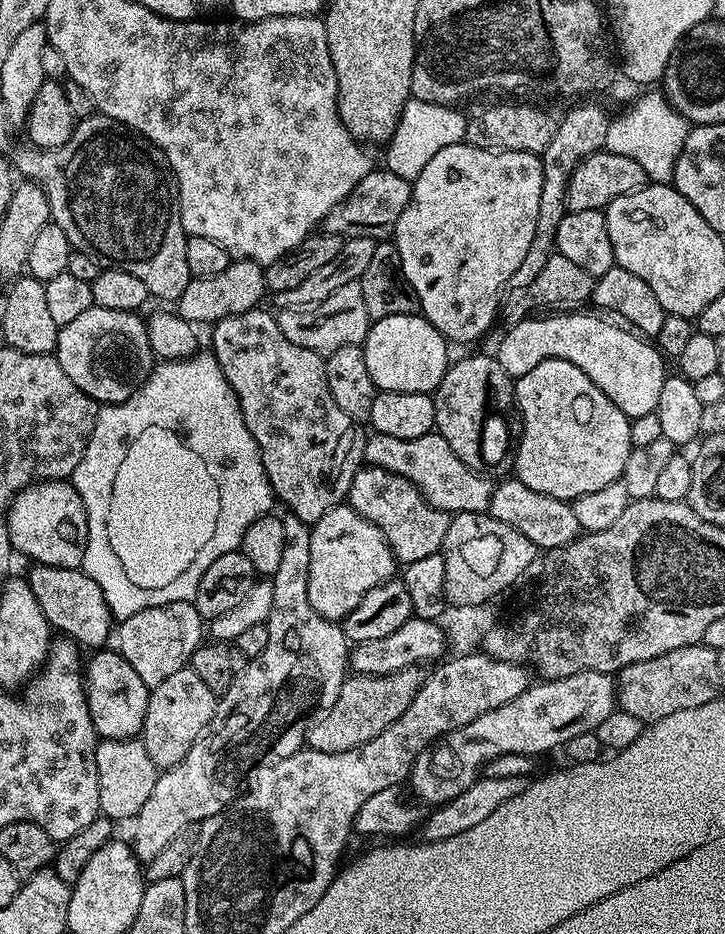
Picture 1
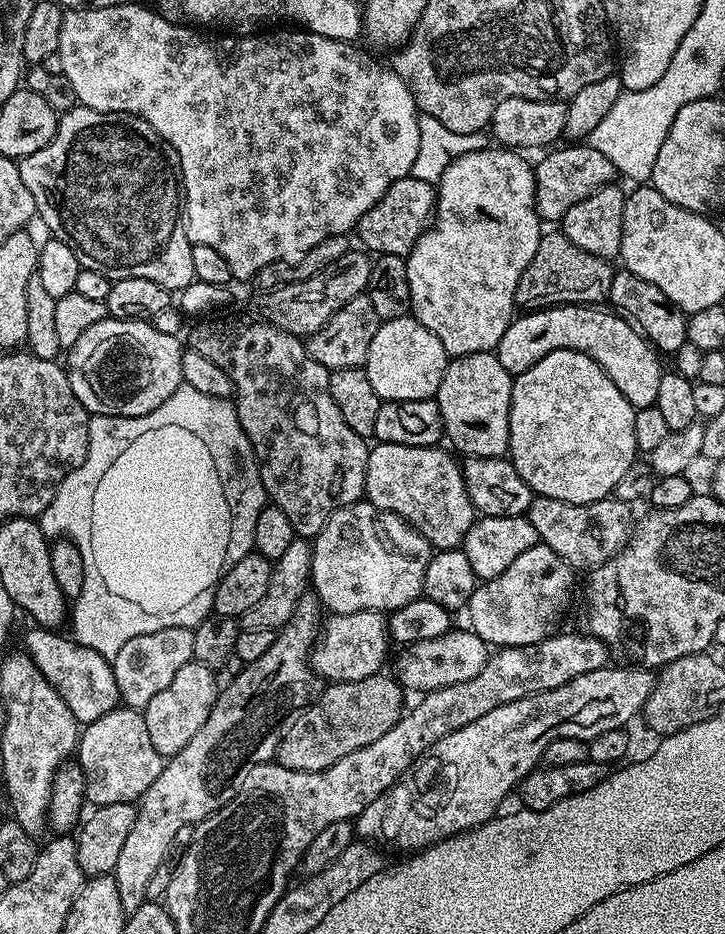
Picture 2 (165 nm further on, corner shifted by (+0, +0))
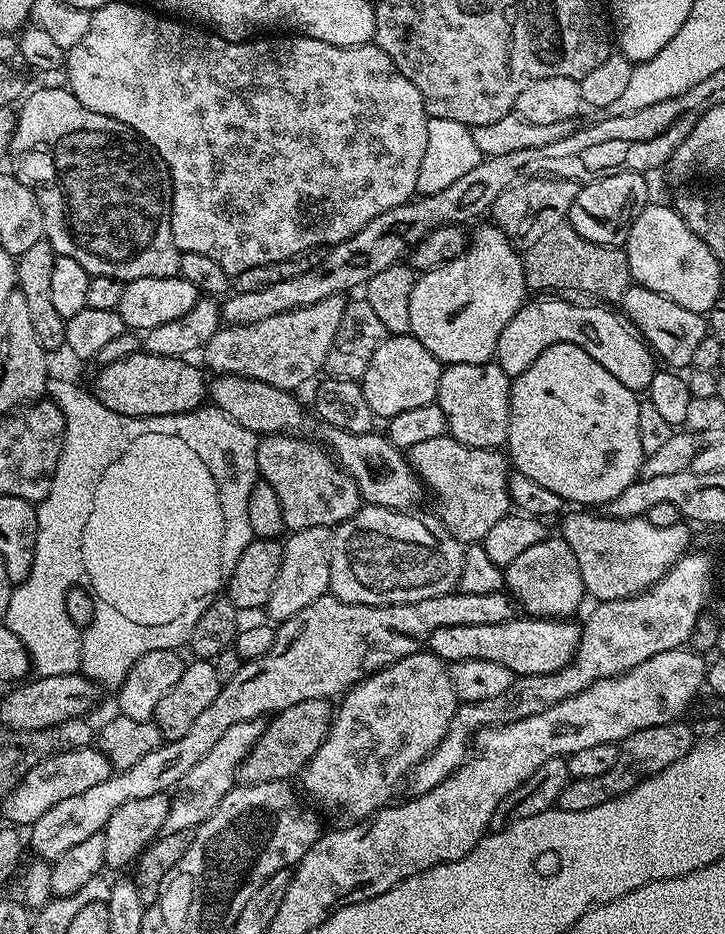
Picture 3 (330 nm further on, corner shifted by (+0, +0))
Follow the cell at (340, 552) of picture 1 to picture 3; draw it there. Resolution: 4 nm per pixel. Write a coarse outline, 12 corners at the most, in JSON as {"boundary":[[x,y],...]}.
{"boundary":[[370,504],[336,525],[331,595],[453,591],[465,545],[439,515]]}

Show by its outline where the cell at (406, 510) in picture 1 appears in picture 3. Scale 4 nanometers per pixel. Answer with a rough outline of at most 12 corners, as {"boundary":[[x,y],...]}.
{"boundary":[[450,434],[407,449],[461,544],[509,515],[510,460]]}

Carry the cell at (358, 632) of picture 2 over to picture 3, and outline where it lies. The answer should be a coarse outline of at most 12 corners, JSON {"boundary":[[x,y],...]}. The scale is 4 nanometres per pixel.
{"boundary":[[507,591],[310,602],[187,734],[50,806],[41,861],[171,793],[230,730],[339,697],[441,626],[513,619]]}

